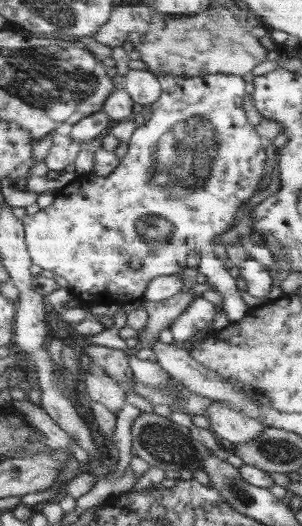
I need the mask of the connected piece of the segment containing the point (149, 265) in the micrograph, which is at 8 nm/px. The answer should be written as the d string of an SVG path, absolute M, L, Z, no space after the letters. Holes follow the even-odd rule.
M156 73L162 89L160 97L148 105L151 114L147 122L138 126L135 133L131 137L128 153L123 157L122 163L117 171L111 173L109 177L99 177L95 173L90 172L74 180L64 189L57 193L56 201L48 208L41 209L35 215L27 215L24 217L25 231L27 232L27 245L31 254L33 263L39 265L43 269L48 269L54 273L63 276L70 285L70 292L73 297L81 301L100 301L101 305L118 305L130 304L131 301L139 301L148 287L148 283L159 275L170 275L176 272L182 272L186 269L184 259L190 253L198 253L200 263L198 263L198 273L202 273L223 296L223 313L226 314L230 322L242 320L247 315L249 307L242 299L239 289L233 276L233 271L224 267L225 261L218 261L218 257L214 255L214 239L232 228L232 221L236 217L236 211L244 205L242 201L248 201L254 193L258 193L260 183L266 175L266 155L264 155L264 147L262 147L262 139L260 135L254 131L254 127L250 127L250 123L244 117L244 107L242 107L242 99L244 99L244 85L246 81L240 75L232 74L214 74L205 77L176 77L176 75L162 75ZM139 259L142 266L139 269L132 269L132 261Z

